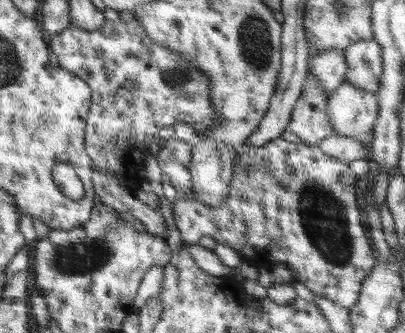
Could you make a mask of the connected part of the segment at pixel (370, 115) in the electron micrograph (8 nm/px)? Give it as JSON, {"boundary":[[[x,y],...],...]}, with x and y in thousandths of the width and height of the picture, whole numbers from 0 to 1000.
{"boundary":[[[847,246],[810,294],[807,348],[822,402],[886,417],[901,441],[911,441],[923,417],[933,342],[928,279],[859,246]]]}

